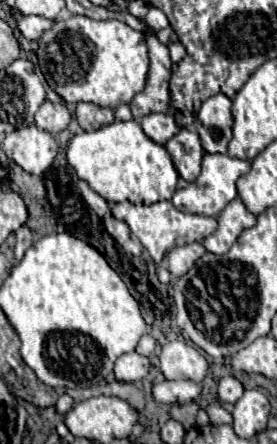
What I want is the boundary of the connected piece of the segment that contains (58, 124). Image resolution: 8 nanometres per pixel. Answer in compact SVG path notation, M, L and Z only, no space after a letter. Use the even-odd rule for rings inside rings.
M44 101L40 105L40 109L36 111L36 127L44 129L52 135L64 131L70 123L70 113L66 109L66 105L62 103L52 103L52 101Z

